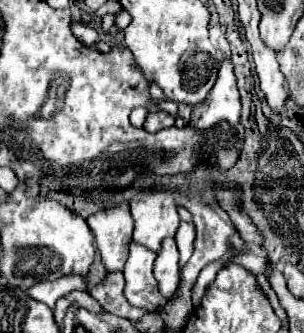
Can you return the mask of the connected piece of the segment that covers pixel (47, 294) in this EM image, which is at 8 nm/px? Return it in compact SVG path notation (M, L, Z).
M77 274L66 275L62 279L56 279L56 281L40 281L36 283L34 287L30 287L26 293L40 301L40 303L46 303L50 309L54 309L56 301L64 295L68 295L70 291L81 290L85 291L88 286L88 279Z

